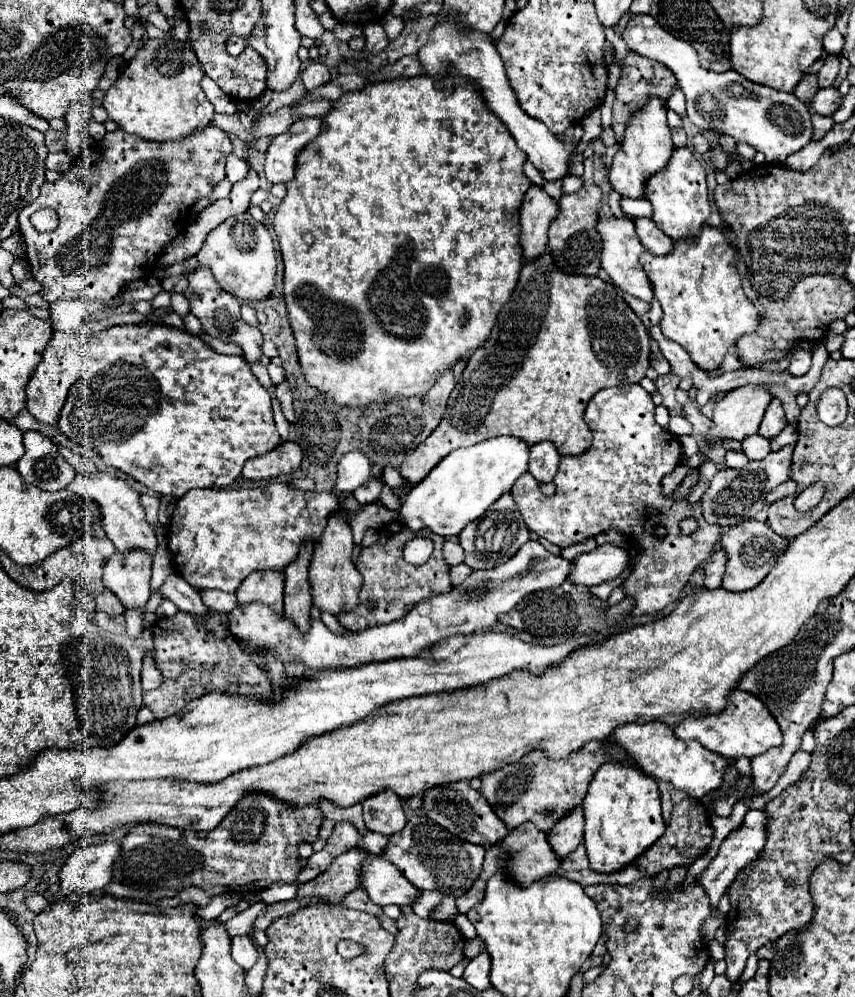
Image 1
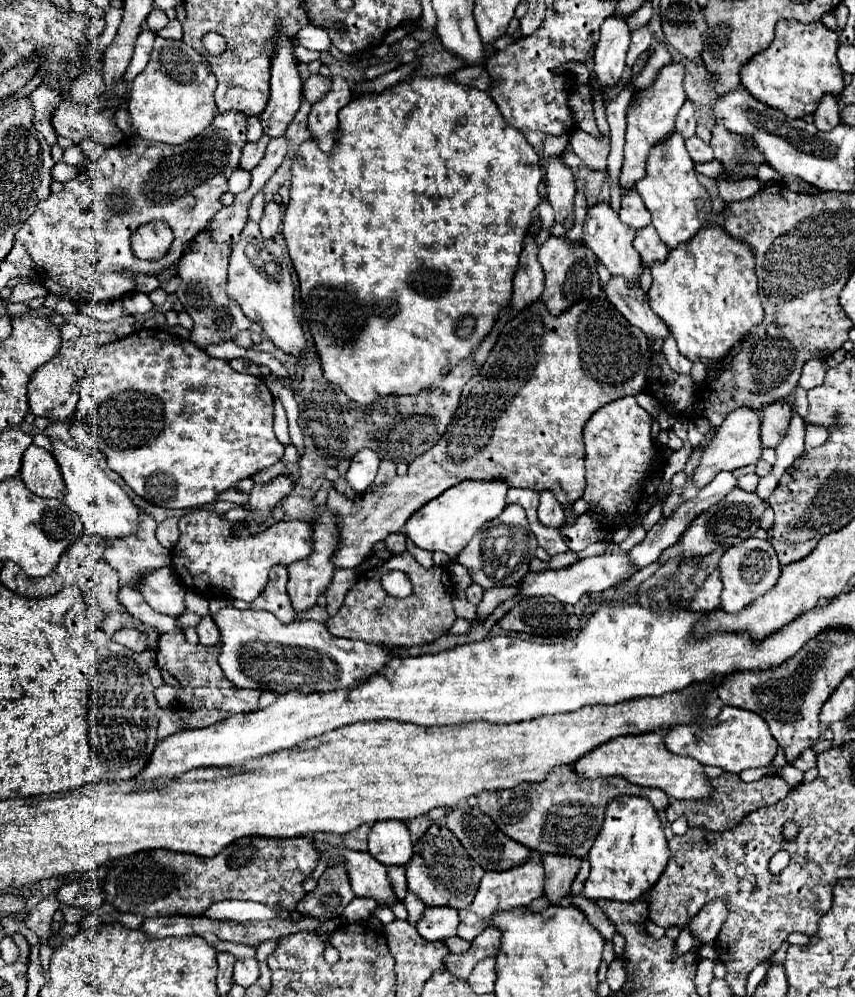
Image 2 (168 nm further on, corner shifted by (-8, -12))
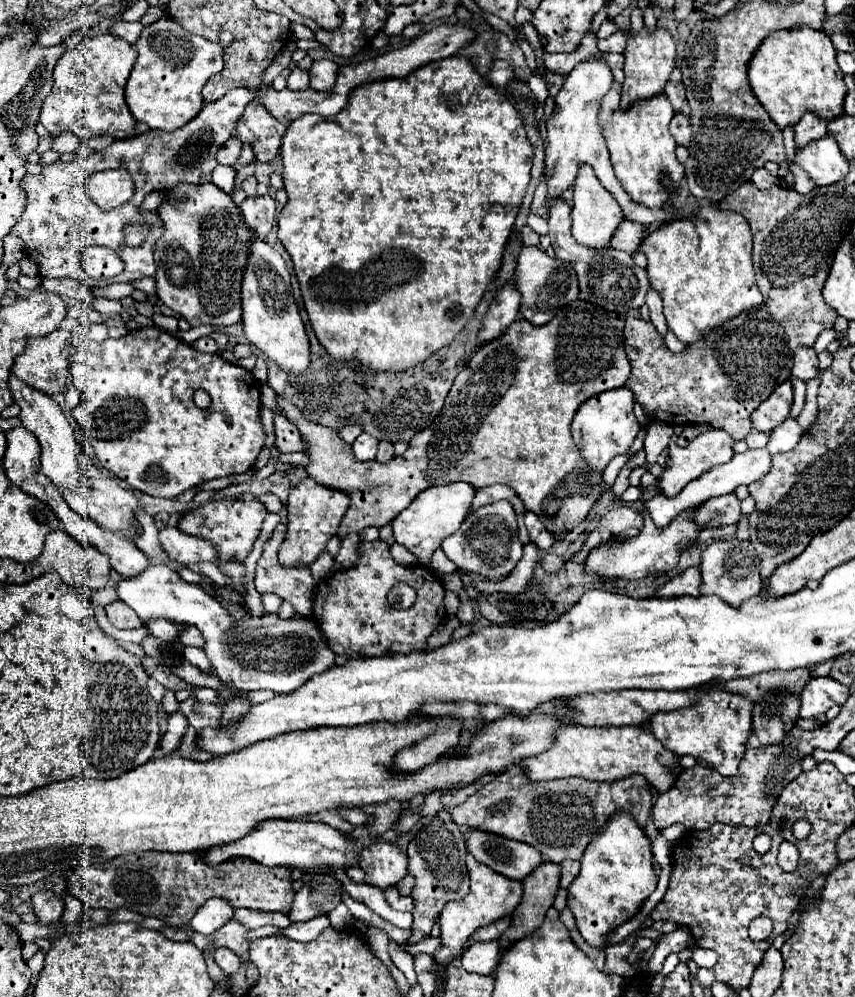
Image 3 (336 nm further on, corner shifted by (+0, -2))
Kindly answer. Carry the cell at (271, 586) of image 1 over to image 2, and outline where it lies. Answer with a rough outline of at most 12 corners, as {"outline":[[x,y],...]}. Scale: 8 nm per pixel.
{"outline":[[273,565],[265,591],[249,607],[291,623],[287,567]]}

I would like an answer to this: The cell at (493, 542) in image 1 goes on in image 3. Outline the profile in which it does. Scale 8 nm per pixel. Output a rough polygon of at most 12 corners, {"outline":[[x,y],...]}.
{"outline":[[507,501],[471,511],[441,543],[457,565],[501,581],[523,555]]}

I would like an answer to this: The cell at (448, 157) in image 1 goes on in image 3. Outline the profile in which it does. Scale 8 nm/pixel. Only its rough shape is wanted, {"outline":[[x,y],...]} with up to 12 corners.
{"outline":[[465,57],[281,140],[331,359],[407,371],[495,279],[533,147]]}

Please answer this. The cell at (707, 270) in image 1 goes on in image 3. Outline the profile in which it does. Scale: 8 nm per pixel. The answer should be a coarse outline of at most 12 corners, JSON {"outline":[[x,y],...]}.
{"outline":[[701,207],[641,245],[685,345],[757,309],[745,217]]}

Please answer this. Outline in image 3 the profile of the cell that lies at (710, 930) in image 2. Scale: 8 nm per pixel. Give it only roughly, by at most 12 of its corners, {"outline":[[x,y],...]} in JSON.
{"outline":[[689,927],[675,931],[657,941],[649,971],[659,973],[669,953],[683,951],[693,941]]}

